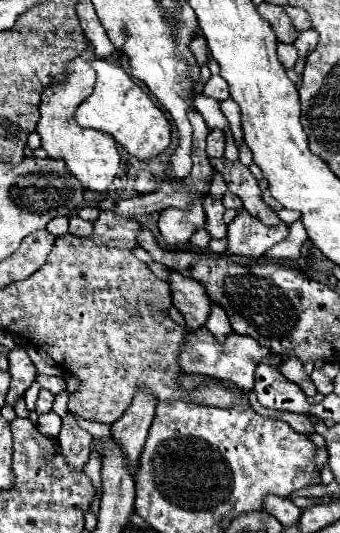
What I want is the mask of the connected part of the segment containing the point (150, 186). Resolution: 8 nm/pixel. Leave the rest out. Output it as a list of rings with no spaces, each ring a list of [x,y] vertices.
[[[138,173],[136,177],[136,191],[138,193],[154,193],[158,191],[158,183],[154,179],[148,179],[148,173]]]

